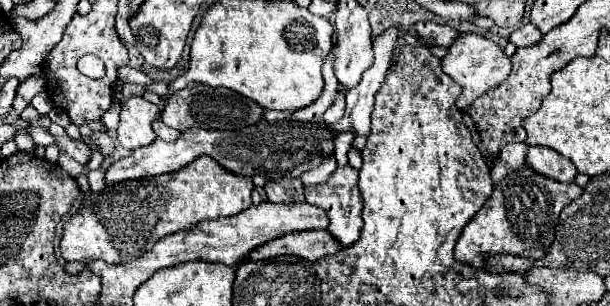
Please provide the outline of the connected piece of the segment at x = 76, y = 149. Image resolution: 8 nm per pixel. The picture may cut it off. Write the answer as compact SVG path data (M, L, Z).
M50 124L50 132L56 136L58 146L60 146L62 150L66 150L76 162L80 162L80 164L84 166L84 164L90 160L90 148L84 146L84 142L68 138L66 132L64 132L64 128L60 128L58 124Z

